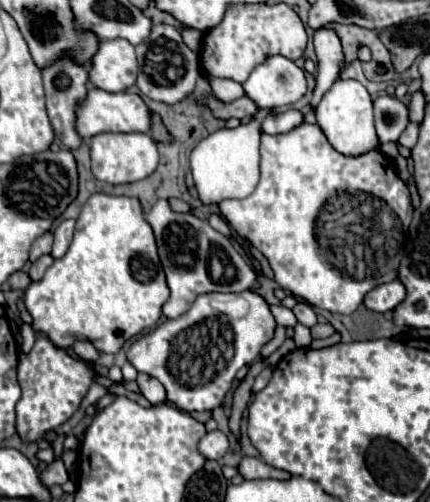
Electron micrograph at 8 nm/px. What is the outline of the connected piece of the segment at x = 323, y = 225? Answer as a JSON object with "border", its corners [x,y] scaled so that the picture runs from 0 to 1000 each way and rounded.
{"border":[[[700,245],[658,269],[607,269],[607,357],[598,376],[560,400],[514,400],[509,420],[570,480],[621,512],[640,560],[658,576],[742,616],[816,627],[844,604],[849,584],[923,556],[933,520],[923,452],[951,452],[960,412],[951,376],[919,345],[905,313],[886,301],[853,301],[830,313],[798,309],[760,285],[737,249]]]}

